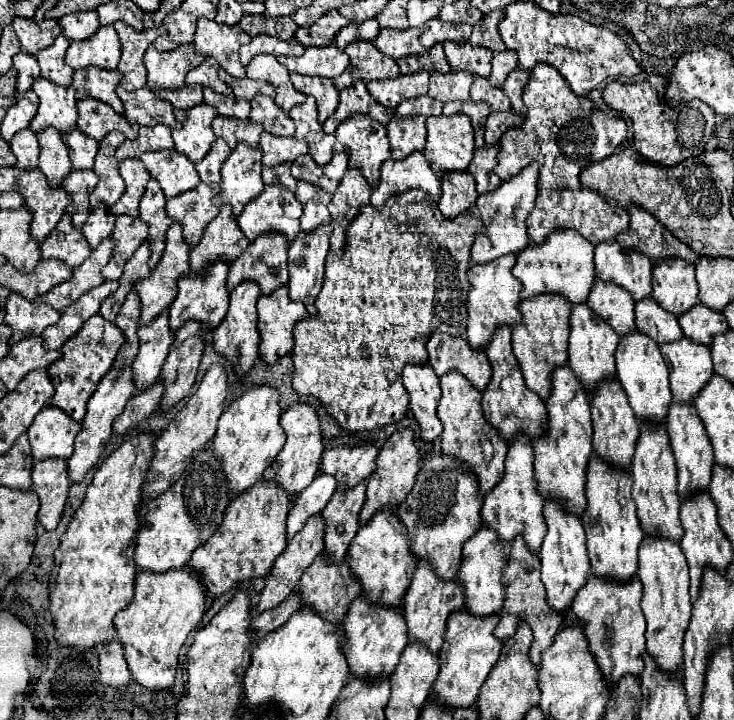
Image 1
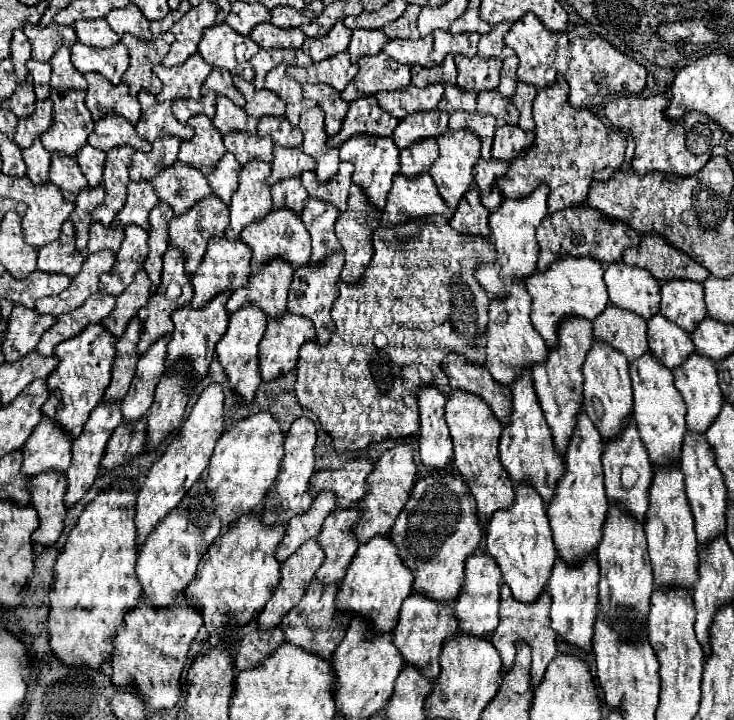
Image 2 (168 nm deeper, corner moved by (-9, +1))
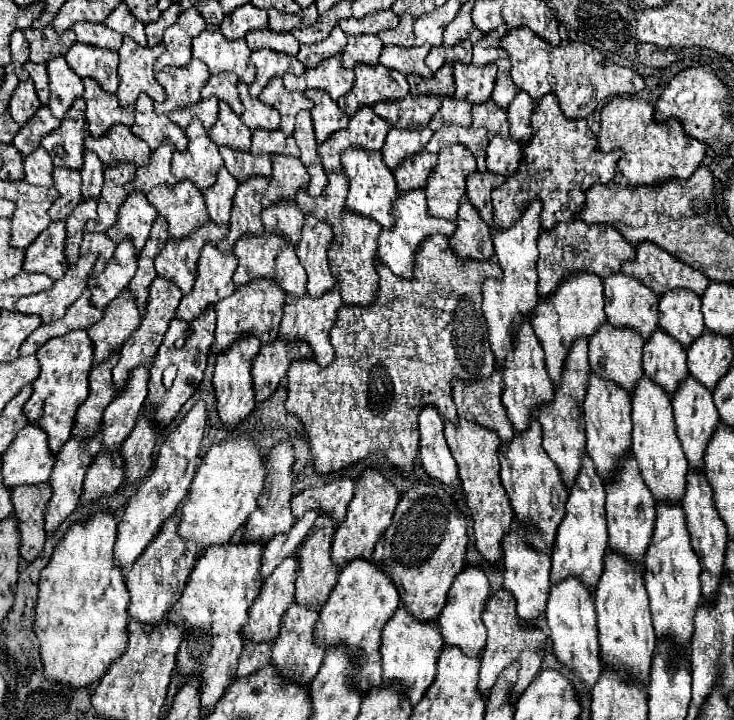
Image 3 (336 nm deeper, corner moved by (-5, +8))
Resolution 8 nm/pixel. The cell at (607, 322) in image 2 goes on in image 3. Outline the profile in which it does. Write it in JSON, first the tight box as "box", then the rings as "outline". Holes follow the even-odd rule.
{"box":[590,322,644,392],"outline":[[[604,322],[604,326],[600,330],[596,330],[596,334],[592,334],[590,342],[590,366],[596,374],[600,374],[606,380],[614,380],[618,382],[622,388],[626,388],[628,392],[634,390],[636,380],[642,376],[642,346],[644,340],[640,338],[640,334],[636,334],[636,330],[620,330],[616,326],[608,326],[608,322]]]}

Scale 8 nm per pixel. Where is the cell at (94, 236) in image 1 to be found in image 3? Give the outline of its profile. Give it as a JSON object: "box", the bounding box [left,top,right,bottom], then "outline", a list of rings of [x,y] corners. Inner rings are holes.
{"box":[80,232,116,276],"outline":[[[84,232],[84,240],[82,240],[82,246],[80,246],[80,252],[82,254],[88,254],[88,252],[96,252],[98,254],[98,260],[94,264],[94,276],[104,270],[106,262],[112,258],[114,250],[116,250],[116,242],[112,242],[104,232]]]}

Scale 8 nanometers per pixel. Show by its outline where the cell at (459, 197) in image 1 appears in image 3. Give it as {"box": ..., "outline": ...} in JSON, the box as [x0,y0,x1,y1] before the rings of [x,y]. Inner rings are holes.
{"box":[450,202,494,260],"outline":[[[460,202],[456,232],[450,238],[452,250],[462,258],[488,260],[494,254],[490,226],[476,214],[476,208],[470,202]]]}

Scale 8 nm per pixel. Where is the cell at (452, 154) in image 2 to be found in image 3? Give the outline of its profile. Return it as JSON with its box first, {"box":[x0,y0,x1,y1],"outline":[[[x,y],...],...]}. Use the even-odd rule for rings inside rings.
{"box":[426,146,476,220],"outline":[[[448,146],[448,150],[440,150],[436,170],[432,170],[432,178],[428,178],[426,186],[426,198],[428,198],[428,212],[438,218],[456,220],[458,204],[464,196],[466,176],[476,170],[476,158],[466,146]]]}

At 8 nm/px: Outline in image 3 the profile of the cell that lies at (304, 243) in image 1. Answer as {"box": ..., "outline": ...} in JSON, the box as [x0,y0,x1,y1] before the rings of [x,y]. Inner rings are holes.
{"box":[280,288,342,366],"outline":[[[336,288],[328,290],[320,298],[312,298],[310,294],[304,294],[304,298],[296,298],[296,302],[284,302],[284,316],[280,322],[280,336],[292,340],[304,340],[310,344],[314,358],[320,366],[326,366],[332,362],[332,346],[330,346],[330,328],[336,322],[336,310],[342,306],[340,292]]]}

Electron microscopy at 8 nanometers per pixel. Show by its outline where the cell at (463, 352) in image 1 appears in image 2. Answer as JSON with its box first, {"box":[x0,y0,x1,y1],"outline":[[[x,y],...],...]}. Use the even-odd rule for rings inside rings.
{"box":[442,353,512,425],"outline":[[[452,353],[442,361],[442,369],[450,379],[452,389],[478,395],[482,401],[488,403],[494,417],[502,425],[508,425],[512,415],[512,393],[508,387],[498,385],[486,367],[468,365],[462,357]]]}

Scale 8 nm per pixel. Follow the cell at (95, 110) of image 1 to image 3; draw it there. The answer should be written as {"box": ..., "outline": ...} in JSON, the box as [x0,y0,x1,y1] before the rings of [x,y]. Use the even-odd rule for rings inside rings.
{"box":[84,126,150,166],"outline":[[[112,126],[108,134],[100,138],[84,138],[84,146],[98,154],[104,164],[118,164],[118,162],[132,162],[136,166],[144,166],[150,156],[150,146],[136,138],[128,126]]]}

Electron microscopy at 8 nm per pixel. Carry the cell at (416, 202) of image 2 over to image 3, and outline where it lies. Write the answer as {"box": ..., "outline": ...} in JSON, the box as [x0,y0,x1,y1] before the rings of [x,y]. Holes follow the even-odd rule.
{"box":[378,190,456,278],"outline":[[[408,190],[404,194],[398,194],[398,198],[392,202],[392,214],[394,214],[394,226],[382,228],[378,238],[378,258],[400,278],[412,278],[412,266],[414,266],[414,252],[422,244],[424,238],[430,234],[442,232],[446,236],[452,236],[456,230],[454,222],[448,222],[446,218],[432,218],[428,214],[426,206],[426,194],[424,190]]]}

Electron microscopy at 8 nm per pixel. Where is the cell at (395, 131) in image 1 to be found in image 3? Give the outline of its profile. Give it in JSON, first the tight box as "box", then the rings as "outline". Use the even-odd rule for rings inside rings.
{"box":[394,150,436,190],"outline":[[[422,150],[416,154],[416,158],[404,158],[400,166],[394,170],[394,178],[398,184],[398,190],[414,190],[414,188],[424,188],[428,174],[436,166],[436,154],[428,154]]]}

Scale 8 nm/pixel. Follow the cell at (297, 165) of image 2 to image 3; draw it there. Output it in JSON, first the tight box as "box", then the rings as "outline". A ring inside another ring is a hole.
{"box":[262,156,310,206],"outline":[[[272,156],[272,178],[270,186],[262,198],[262,206],[270,206],[282,198],[294,198],[298,188],[306,188],[310,182],[310,174],[300,162],[300,158],[292,156]]]}

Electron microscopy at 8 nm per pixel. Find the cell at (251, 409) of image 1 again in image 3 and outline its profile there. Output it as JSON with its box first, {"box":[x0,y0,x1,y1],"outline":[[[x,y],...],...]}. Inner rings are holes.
{"box":[178,432,266,550],"outline":[[[240,432],[236,438],[212,444],[196,470],[190,484],[190,496],[182,506],[182,522],[178,526],[180,536],[198,542],[202,550],[212,544],[226,544],[248,520],[252,510],[256,510],[256,500],[264,492],[264,478],[266,464],[252,434]]]}

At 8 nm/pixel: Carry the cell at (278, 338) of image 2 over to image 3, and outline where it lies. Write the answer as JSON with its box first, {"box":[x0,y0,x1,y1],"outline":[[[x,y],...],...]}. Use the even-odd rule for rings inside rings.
{"box":[252,336,312,402],"outline":[[[278,336],[278,340],[272,342],[272,346],[262,346],[252,366],[256,402],[272,396],[272,392],[286,376],[288,366],[294,358],[310,358],[310,356],[312,356],[312,350],[304,340],[288,342]]]}

